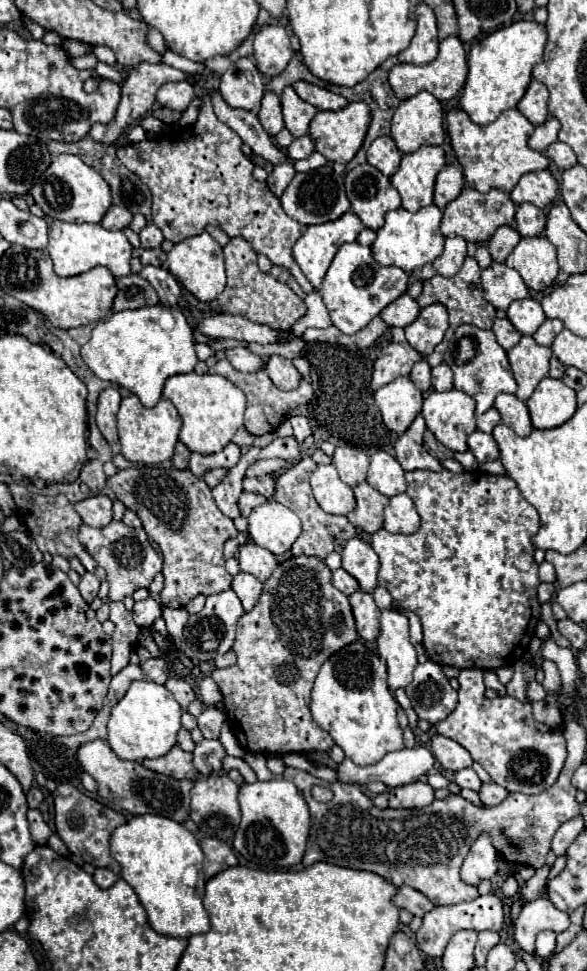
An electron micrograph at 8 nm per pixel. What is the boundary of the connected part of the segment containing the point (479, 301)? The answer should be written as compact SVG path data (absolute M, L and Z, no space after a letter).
M466 258L464 260L464 264L462 264L462 268L458 270L458 274L454 274L454 276L450 276L450 278L444 278L444 276L434 276L434 278L430 278L430 280L424 280L422 282L422 294L416 298L416 302L418 302L418 306L428 306L428 302L432 304L432 302L438 302L438 304L442 304L442 306L446 306L446 310L448 310L448 316L450 316L450 328L448 328L448 336L446 336L446 340L440 344L440 346L436 346L436 350L426 358L428 360L428 364L430 366L438 366L440 362L442 362L442 358L444 358L444 350L446 350L446 344L448 344L448 338L450 338L450 334L460 326L460 324L474 324L474 326L478 326L478 328L486 328L486 330L490 330L492 328L492 324L494 324L494 318L496 318L496 308L492 306L492 304L488 304L484 298L482 298L482 286L480 286L480 266L478 266L478 262L474 260L474 258Z

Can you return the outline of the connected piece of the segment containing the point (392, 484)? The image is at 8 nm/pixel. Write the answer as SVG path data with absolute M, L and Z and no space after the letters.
M380 450L372 456L368 468L368 484L372 484L378 492L392 498L400 492L406 492L404 470L394 456Z

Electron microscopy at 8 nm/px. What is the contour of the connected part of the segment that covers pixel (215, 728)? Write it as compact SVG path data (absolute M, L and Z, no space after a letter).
M208 706L208 708L204 708L204 712L198 718L198 728L202 730L204 738L216 740L220 736L222 722L224 722L224 714L216 706Z

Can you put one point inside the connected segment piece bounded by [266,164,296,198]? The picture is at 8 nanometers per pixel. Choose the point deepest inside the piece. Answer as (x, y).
(282, 176)

